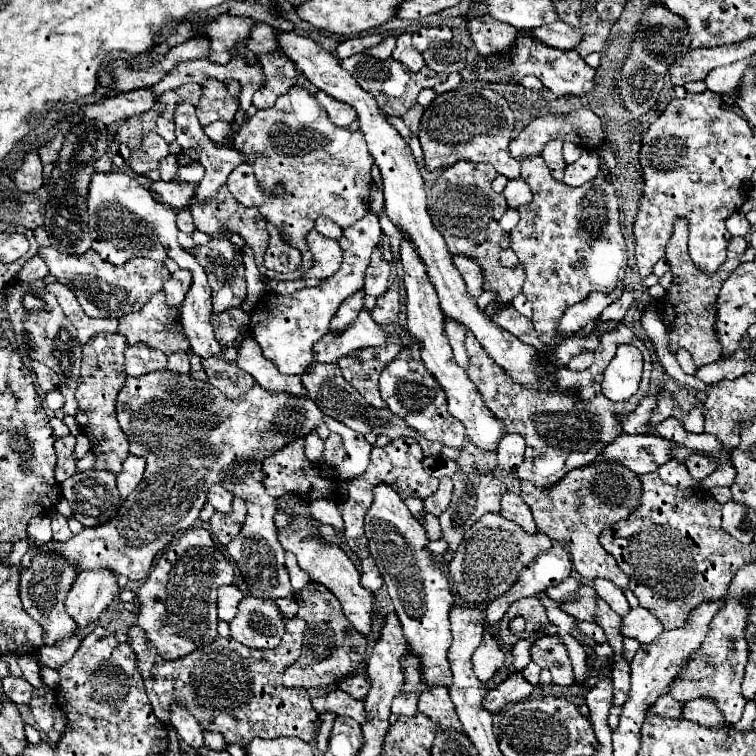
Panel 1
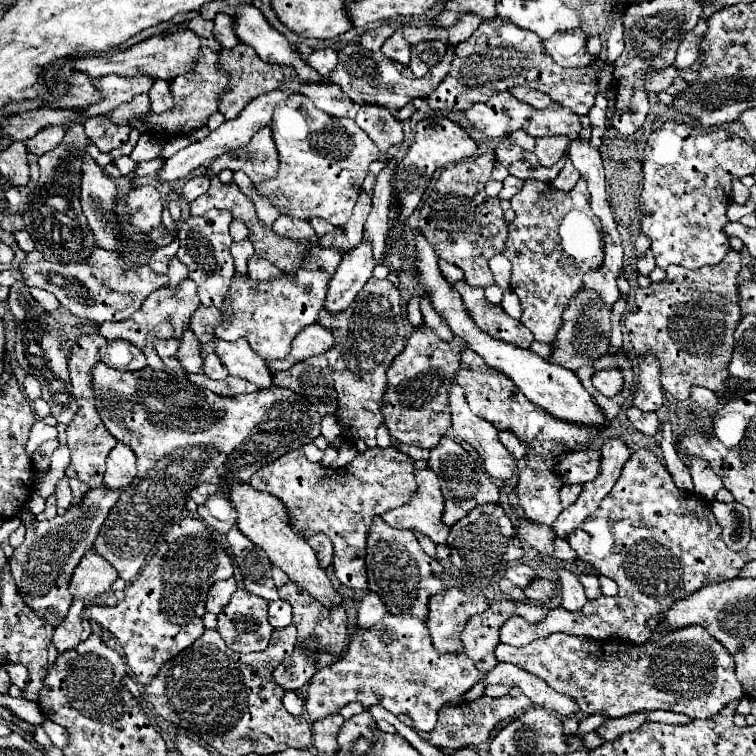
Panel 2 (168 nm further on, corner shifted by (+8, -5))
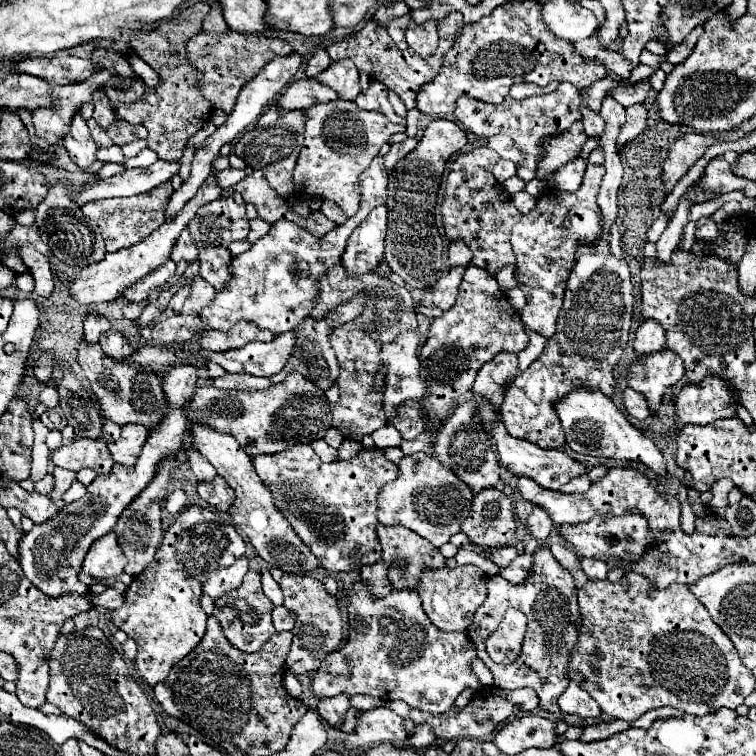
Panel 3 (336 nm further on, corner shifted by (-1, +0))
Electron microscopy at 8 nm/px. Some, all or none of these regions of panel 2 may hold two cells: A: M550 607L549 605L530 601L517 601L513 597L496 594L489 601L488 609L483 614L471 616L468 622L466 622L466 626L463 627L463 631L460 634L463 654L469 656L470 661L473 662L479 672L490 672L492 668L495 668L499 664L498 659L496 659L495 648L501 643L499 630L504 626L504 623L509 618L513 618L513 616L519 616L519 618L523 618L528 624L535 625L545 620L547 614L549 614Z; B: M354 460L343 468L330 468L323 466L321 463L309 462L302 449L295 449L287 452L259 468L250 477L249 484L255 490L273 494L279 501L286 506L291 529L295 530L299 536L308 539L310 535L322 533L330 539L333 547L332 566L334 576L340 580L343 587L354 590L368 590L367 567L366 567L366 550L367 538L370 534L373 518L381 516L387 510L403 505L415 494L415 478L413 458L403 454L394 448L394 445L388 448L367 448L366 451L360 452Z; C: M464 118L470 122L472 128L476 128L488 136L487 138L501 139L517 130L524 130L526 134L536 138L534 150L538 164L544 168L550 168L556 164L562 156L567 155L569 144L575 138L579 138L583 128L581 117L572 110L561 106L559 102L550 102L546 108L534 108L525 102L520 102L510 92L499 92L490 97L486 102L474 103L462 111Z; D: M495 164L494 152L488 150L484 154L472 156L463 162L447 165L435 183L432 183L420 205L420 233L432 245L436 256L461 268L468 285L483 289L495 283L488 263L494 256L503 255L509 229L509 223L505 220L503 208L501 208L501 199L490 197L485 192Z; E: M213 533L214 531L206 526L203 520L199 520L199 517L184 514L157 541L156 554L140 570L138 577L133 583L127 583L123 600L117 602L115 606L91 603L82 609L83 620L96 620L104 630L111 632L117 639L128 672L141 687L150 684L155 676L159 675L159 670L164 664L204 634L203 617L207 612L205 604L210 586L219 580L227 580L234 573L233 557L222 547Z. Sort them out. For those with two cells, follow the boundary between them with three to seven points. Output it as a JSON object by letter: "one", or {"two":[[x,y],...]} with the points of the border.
{"A":"one","B":"one","C":{"two":[[536,139],[544,133],[564,133],[570,141]]},"D":"one","E":"one"}

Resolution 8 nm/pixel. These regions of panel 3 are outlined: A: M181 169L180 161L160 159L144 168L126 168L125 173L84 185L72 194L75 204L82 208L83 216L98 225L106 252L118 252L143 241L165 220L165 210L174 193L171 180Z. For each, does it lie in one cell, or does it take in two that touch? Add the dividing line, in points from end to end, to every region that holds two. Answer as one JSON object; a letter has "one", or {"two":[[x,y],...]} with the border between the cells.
{"A":{"two":[[169,181],[161,182],[146,192],[131,196],[105,197],[86,202],[81,207]]}}

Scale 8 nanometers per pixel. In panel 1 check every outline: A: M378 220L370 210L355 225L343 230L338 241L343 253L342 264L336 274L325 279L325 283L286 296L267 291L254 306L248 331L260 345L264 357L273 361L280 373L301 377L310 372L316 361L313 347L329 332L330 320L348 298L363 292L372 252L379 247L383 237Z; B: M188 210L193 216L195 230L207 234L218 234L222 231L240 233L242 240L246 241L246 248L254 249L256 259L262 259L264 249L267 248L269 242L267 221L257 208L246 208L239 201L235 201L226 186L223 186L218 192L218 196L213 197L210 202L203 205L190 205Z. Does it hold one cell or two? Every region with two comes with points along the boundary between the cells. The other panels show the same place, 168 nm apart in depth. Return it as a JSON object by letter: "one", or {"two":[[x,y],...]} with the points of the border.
{"A":"one","B":"one"}

